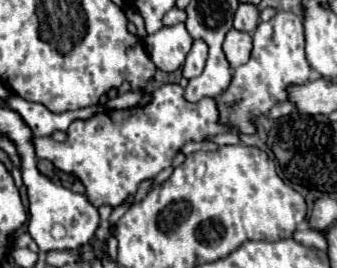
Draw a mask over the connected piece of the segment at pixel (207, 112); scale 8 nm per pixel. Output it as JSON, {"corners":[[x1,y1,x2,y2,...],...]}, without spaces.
{"corners":[[161,85,155,89,153,101,145,107,93,115,93,119,77,121,69,127,67,143,45,137,33,139,33,147,37,159,49,159,57,169,79,177,87,189,85,195,95,207,117,207,135,195,143,179,151,179,167,169,183,143,203,141,223,131,225,127,217,127,215,99,185,103,181,85]]}

